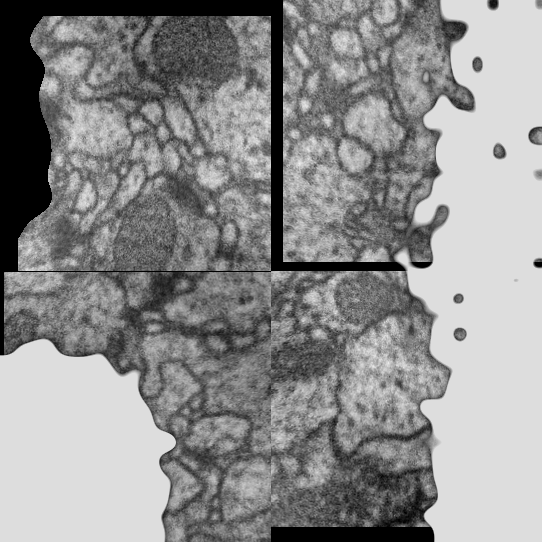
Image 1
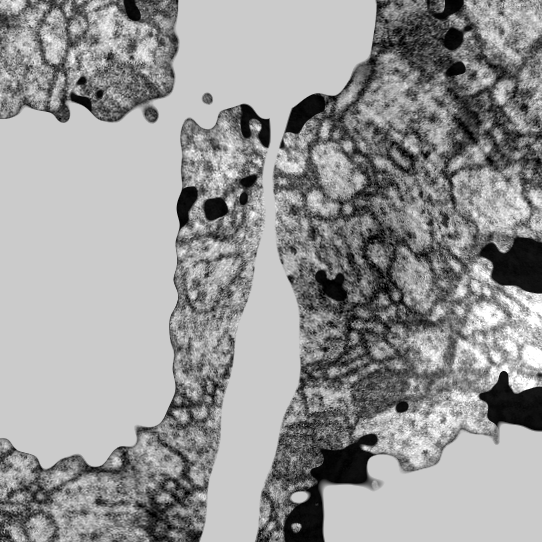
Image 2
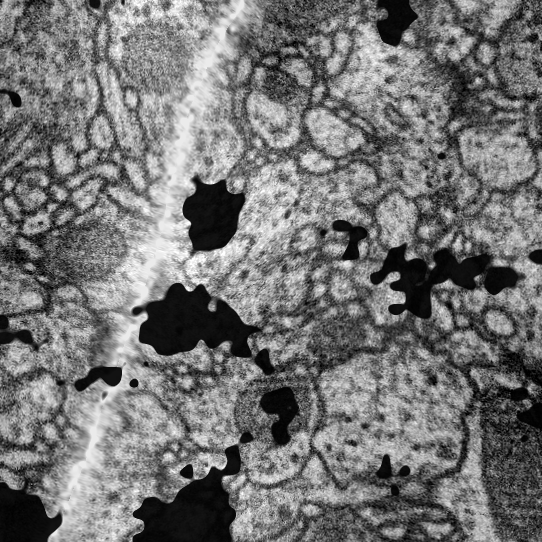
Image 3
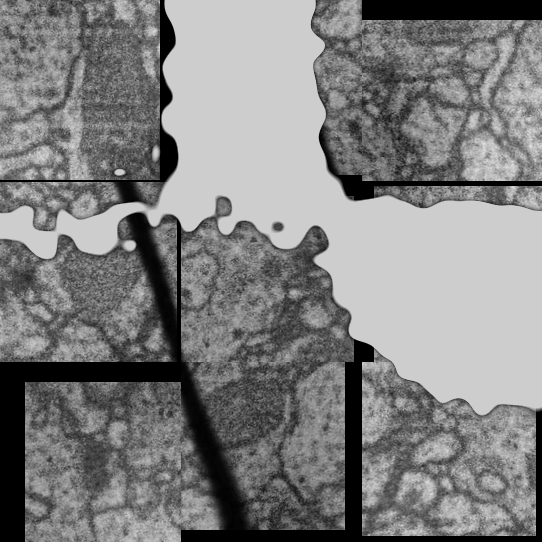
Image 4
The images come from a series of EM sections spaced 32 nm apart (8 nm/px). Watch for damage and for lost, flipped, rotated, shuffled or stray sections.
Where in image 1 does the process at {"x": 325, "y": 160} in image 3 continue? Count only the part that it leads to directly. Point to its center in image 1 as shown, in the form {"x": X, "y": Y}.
{"x": 355, "y": 160}

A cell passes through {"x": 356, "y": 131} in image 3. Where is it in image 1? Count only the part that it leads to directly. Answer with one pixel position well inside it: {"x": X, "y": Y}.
{"x": 369, "y": 120}

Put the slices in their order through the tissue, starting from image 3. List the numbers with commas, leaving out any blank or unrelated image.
3, 2, 4, 1

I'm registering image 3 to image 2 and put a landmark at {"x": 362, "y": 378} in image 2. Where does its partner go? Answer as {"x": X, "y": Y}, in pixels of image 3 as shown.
{"x": 317, "y": 326}

